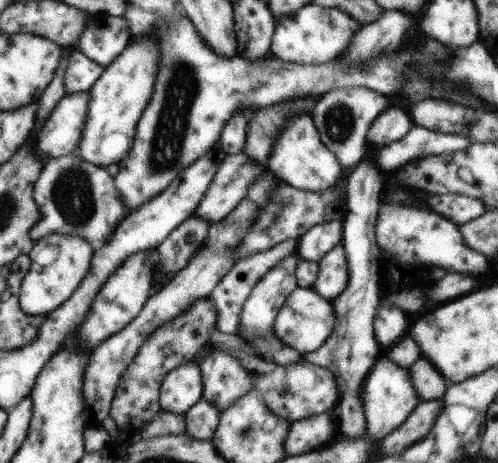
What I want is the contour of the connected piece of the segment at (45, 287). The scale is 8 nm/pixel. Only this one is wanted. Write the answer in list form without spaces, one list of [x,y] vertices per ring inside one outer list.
[[[52,233],[36,241],[28,253],[31,269],[23,278],[19,294],[23,311],[32,316],[50,314],[54,308],[66,302],[90,270],[93,252],[91,244],[81,236]]]

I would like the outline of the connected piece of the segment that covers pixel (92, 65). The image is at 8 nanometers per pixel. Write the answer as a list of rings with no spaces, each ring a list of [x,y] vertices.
[[[78,49],[72,50],[68,62],[64,79],[67,94],[89,91],[105,69]]]

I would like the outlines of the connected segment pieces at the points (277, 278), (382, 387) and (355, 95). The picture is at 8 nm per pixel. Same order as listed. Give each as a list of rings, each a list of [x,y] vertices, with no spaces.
[[[296,252],[285,256],[285,259],[280,259],[252,289],[251,295],[244,303],[243,311],[240,313],[240,336],[255,337],[256,335],[264,336],[266,333],[272,331],[273,324],[278,312],[285,303],[289,295],[298,287],[297,278],[295,275],[299,260]]]
[[[382,354],[363,384],[361,399],[367,420],[367,434],[372,436],[374,440],[382,440],[395,431],[412,414],[412,410],[420,402],[416,391],[412,390],[408,370],[388,362],[386,356],[382,356]]]
[[[340,88],[328,92],[318,100],[312,120],[318,128],[320,140],[336,155],[342,168],[350,170],[364,158],[366,132],[374,118],[380,116],[382,110],[386,110],[386,106],[388,106],[386,98],[368,88]]]

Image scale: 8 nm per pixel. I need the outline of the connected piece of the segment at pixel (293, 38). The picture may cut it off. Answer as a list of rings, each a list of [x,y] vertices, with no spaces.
[[[310,3],[303,6],[298,12],[278,19],[274,29],[274,38],[272,38],[272,52],[278,58],[282,58],[286,62],[296,62],[296,64],[330,62],[344,52],[344,48],[350,42],[350,36],[358,28],[360,26],[356,24],[356,20],[352,20],[351,16],[339,8],[324,8]]]

